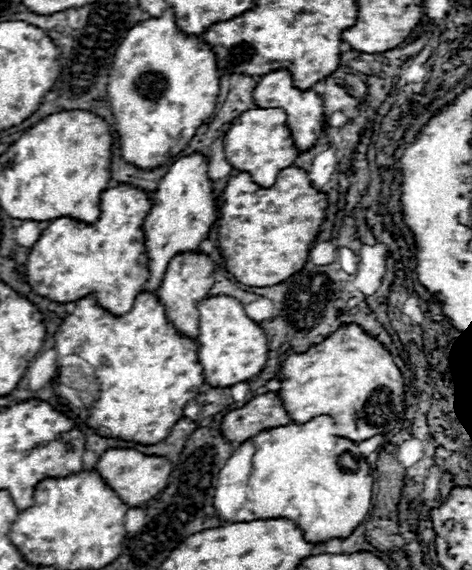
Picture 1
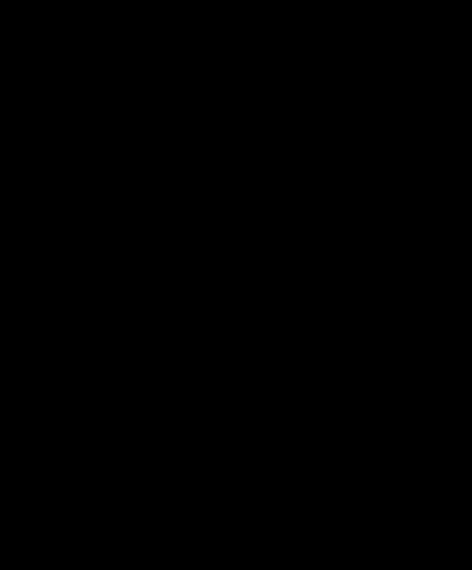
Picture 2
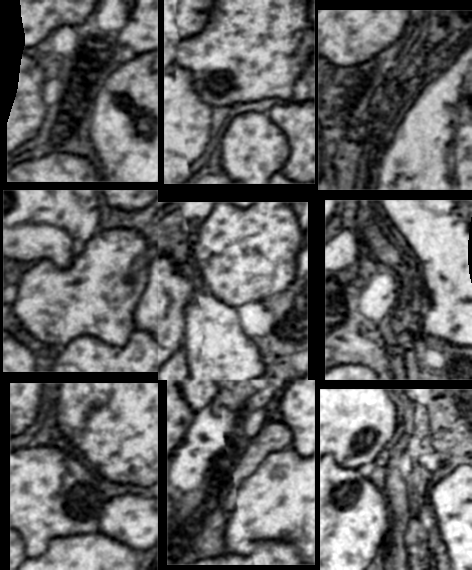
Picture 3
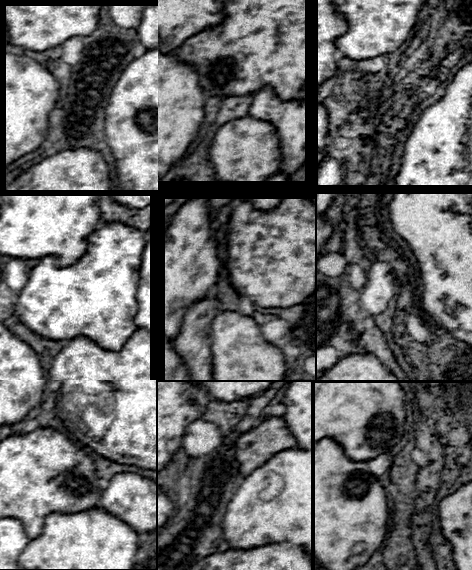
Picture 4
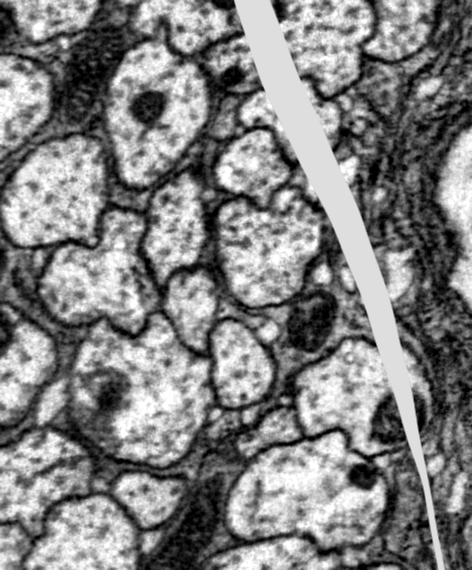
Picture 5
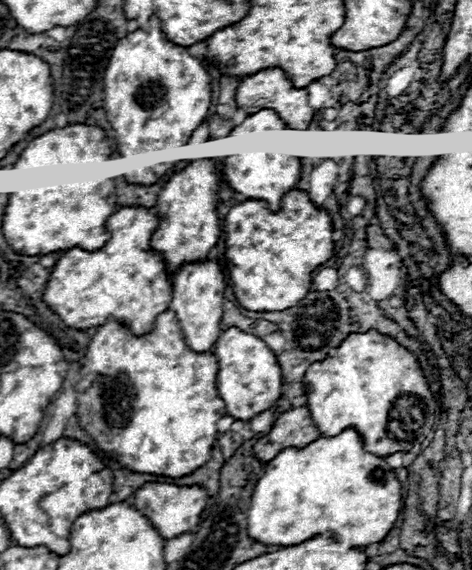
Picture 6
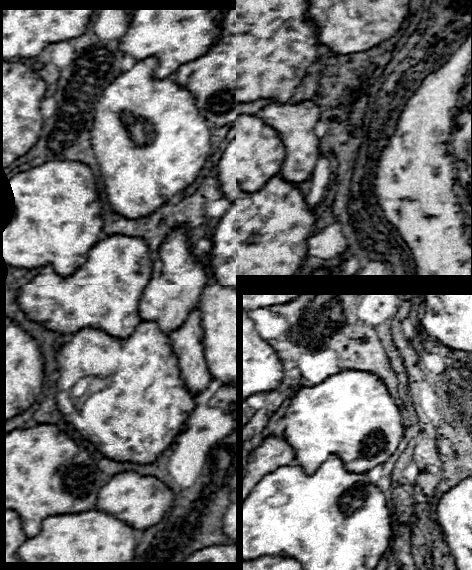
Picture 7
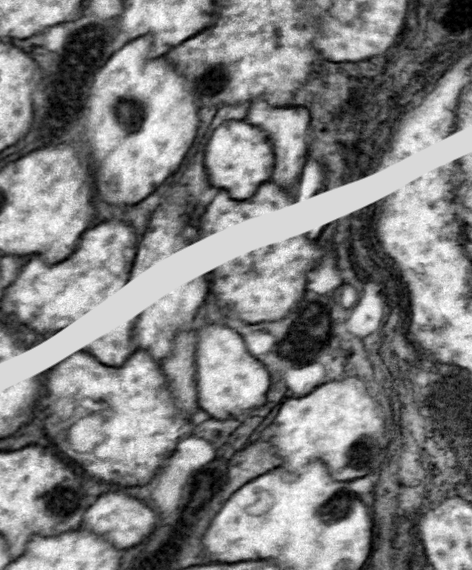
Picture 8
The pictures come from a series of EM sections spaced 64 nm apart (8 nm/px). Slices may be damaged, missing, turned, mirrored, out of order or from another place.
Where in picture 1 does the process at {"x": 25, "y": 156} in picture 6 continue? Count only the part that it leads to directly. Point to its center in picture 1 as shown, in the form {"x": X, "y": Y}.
{"x": 59, "y": 169}

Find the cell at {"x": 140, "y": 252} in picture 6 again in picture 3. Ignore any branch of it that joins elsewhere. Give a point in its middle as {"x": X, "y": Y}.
{"x": 97, "y": 297}

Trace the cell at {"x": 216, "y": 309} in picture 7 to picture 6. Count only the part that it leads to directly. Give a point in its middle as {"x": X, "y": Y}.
{"x": 250, "y": 378}

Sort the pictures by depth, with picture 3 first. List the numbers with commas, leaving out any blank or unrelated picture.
3, 7, 8, 4, 1, 5, 6

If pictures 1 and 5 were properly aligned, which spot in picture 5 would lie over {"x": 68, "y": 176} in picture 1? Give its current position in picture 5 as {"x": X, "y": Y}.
{"x": 64, "y": 205}

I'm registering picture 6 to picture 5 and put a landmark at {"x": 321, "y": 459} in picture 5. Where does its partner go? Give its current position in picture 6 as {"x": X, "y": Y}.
{"x": 336, "y": 463}

